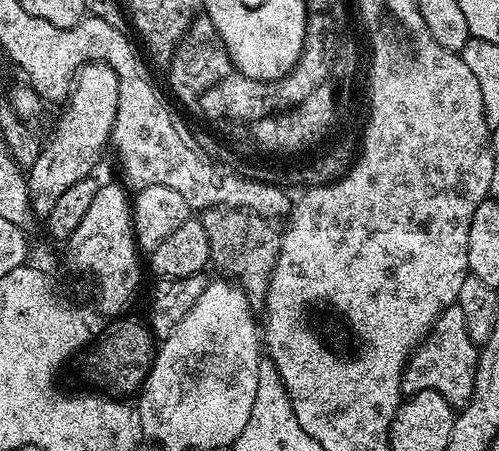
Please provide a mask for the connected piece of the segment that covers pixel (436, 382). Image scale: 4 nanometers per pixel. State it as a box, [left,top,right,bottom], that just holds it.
[402,304,479,408]

